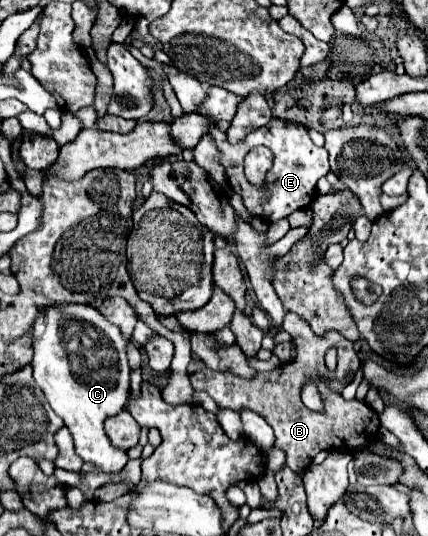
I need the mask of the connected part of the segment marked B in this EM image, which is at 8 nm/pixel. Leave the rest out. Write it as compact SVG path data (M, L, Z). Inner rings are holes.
M286 313L282 327L288 329L288 333L292 335L292 343L298 349L298 357L296 357L296 361L284 363L280 367L280 377L260 377L260 371L258 371L252 379L242 379L230 371L222 373L222 371L204 367L202 371L196 371L190 375L190 383L196 391L208 393L222 409L234 409L238 413L244 409L250 409L250 411L258 413L260 417L264 417L266 423L274 429L274 435L276 435L274 447L284 449L288 455L286 465L294 473L302 475L302 471L312 463L316 453L322 449L356 451L356 449L362 449L362 447L374 443L378 437L380 419L368 405L364 405L356 399L344 401L344 397L340 393L332 391L326 383L322 385L318 379L318 373L328 375L328 369L324 367L324 353L332 345L338 347L338 367L334 373L330 373L332 379L342 381L348 375L352 375L354 369L360 367L358 365L360 357L350 341L346 341L340 333L334 333L334 329L330 333L324 333L322 337L314 337L310 325L306 325L306 321L302 321L302 317L298 317L296 313ZM306 377L312 377L318 383L318 389L324 399L322 413L310 411L308 407L304 407L300 403L300 389L302 389L302 383Z

